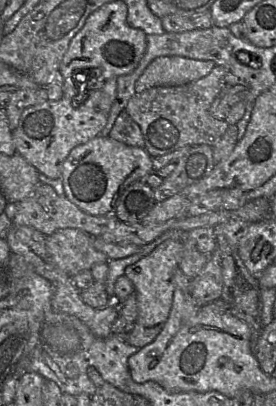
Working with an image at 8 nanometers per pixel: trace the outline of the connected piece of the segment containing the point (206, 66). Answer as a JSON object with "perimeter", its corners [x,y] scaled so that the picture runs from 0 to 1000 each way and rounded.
{"perimeter":[[[580,138],[540,155],[489,207],[489,227],[511,229],[569,212],[649,212],[750,187],[779,165],[772,150],[710,148],[663,138]]]}

